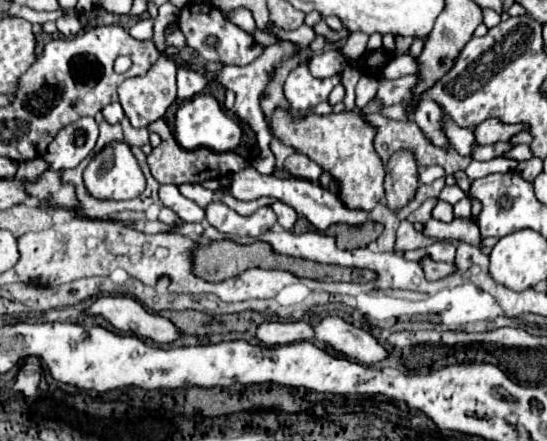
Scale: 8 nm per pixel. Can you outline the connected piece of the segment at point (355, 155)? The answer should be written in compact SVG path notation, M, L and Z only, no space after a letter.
M276 107L268 121L268 129L284 145L290 145L298 153L308 155L326 173L330 173L338 183L338 197L348 209L372 211L374 205L385 196L384 165L378 154L374 153L374 123L366 121L362 113L342 111L330 115L314 115L290 113L290 109Z

